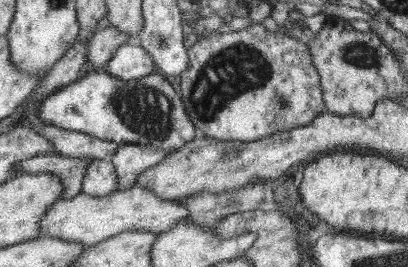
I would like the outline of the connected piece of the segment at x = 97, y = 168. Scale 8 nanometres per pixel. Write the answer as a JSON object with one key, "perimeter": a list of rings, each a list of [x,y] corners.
{"perimeter":[[[93,158],[82,181],[82,192],[95,197],[107,197],[117,189],[119,179],[111,159]]]}

